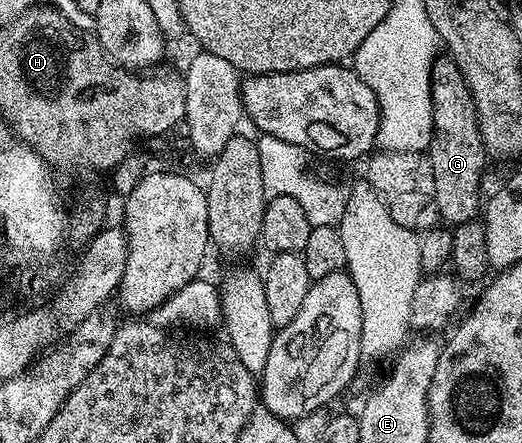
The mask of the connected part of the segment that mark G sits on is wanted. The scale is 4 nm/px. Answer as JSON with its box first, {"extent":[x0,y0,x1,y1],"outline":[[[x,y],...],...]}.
{"extent":[428,55,488,227],"outline":[[[449,55],[439,56],[434,62],[430,76],[430,98],[434,137],[430,140],[428,160],[435,180],[435,205],[439,218],[453,227],[479,216],[478,188],[482,185],[482,168],[486,165],[488,154],[482,143],[472,91],[468,91],[460,67],[456,67]]]}

